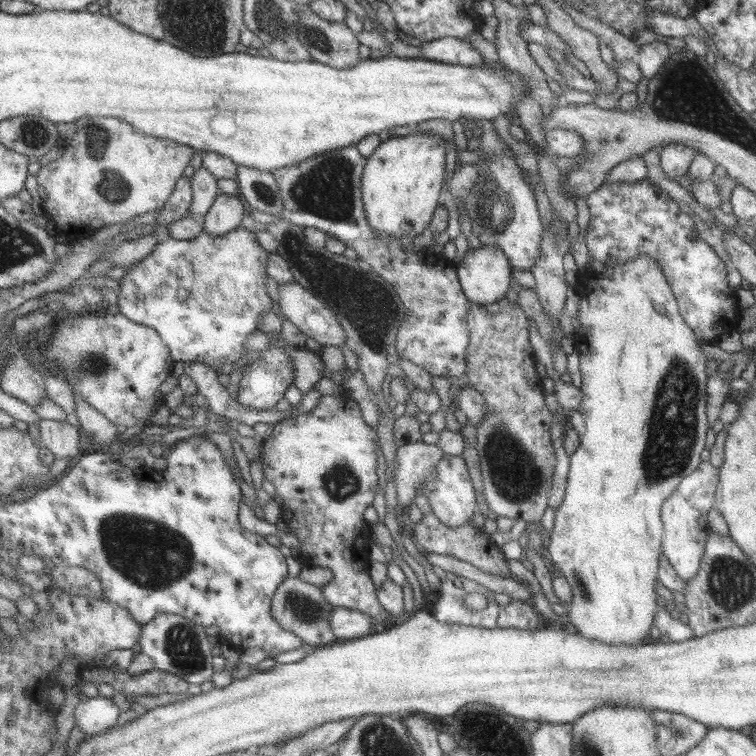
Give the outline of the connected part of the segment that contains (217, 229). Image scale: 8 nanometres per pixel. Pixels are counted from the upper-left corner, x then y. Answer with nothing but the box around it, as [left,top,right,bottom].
[203,193,247,236]

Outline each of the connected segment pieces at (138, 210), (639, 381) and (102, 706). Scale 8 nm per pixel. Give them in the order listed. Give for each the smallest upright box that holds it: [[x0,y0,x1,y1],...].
[[37,116,195,241],[546,255,707,646],[73,695,121,736]]

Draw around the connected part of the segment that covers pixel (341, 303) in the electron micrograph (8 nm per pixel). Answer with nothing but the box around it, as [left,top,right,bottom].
[267,216,406,478]

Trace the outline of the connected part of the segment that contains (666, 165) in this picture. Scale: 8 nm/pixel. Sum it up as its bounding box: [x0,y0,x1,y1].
[659,142,695,179]

